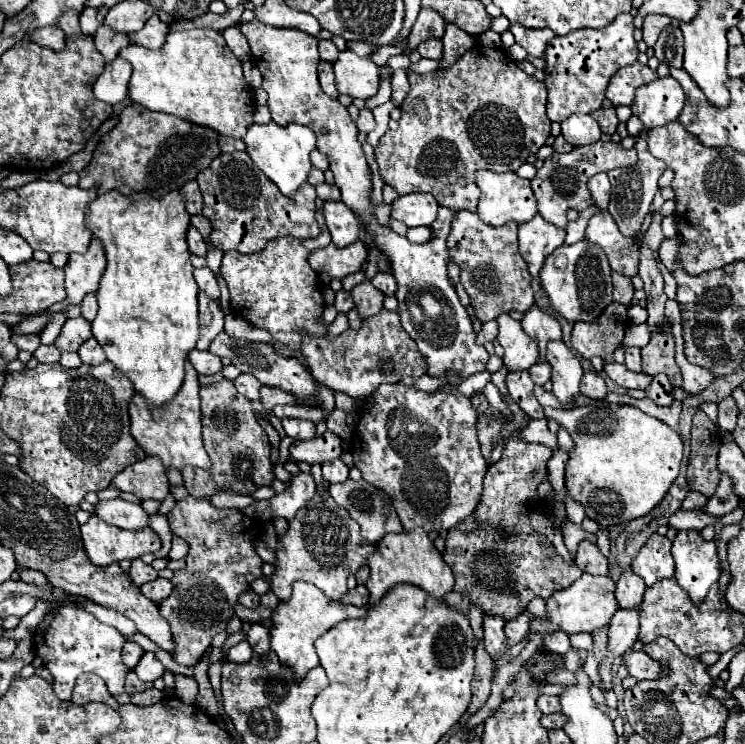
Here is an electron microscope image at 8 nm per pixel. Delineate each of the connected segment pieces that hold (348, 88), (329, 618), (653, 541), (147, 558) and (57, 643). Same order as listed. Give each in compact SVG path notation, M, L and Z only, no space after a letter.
M345 49L345 51L339 53L337 61L333 63L333 69L335 69L337 91L343 93L343 95L349 95L353 99L369 99L379 89L379 67L369 57L359 57L353 51Z
M295 581L291 599L281 601L271 613L271 629L269 629L271 649L277 653L277 657L279 657L279 661L283 665L287 665L287 667L291 667L295 671L297 679L303 679L309 669L319 665L319 657L315 653L313 641L317 637L321 637L323 633L327 633L339 621L359 619L363 615L367 615L365 607L345 605L341 601L327 599L327 595L321 589L317 589L315 585L305 583L305 581Z
M653 533L649 541L641 547L637 557L631 563L631 569L645 579L647 587L661 579L669 579L675 575L673 557L671 557L671 541L665 535Z
M158 513L151 515L149 526L159 535L162 541L162 547L157 553L145 554L141 557L141 559L147 564L151 564L157 558L168 556L171 548L171 541L174 536L169 527L167 517L164 515Z
M75 605L55 607L39 623L37 633L35 633L37 655L43 659L45 667L55 677L53 691L63 701L71 699L75 679L81 673L95 673L95 675L99 675L105 681L105 685L107 685L107 689L109 689L109 693L113 697L123 695L125 693L125 689L123 689L125 675L129 673L125 663L121 661L123 643L125 643L125 639L123 639L123 635L119 635L119 631L115 631L115 627L99 623L91 613L85 613L83 609L79 609Z

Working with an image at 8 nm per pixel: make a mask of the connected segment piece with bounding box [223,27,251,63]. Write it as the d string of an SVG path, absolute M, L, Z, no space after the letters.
M227 27L227 29L223 31L223 37L225 37L229 49L233 51L233 55L235 55L241 63L245 63L245 61L251 59L251 49L249 49L249 45L247 45L247 39L243 39L243 35L239 33L237 27Z

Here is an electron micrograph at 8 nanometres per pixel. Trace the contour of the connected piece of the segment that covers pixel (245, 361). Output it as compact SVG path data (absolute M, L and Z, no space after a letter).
M225 331L219 333L211 347L211 353L215 353L217 357L229 357L231 365L239 367L241 373L251 373L253 377L257 377L263 385L269 387L279 387L283 391L289 391L293 395L297 395L299 399L313 399L317 397L317 387L315 381L311 377L311 373L297 361L297 359L283 359L283 355L275 355L275 349L267 343L255 343L255 341L245 341L245 339L233 339L229 337Z

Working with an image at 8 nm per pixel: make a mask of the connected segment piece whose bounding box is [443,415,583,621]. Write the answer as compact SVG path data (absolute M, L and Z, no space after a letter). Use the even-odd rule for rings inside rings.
M523 419L523 425L509 435L501 459L489 467L483 481L481 503L477 505L477 527L471 533L451 529L445 539L443 559L453 569L455 591L469 595L473 605L479 605L487 615L499 615L505 621L517 617L527 609L533 597L547 599L553 591L569 587L581 577L581 569L573 563L567 565L555 553L555 547L529 523L529 501L531 509L537 509L537 485L545 479L545 463L551 457L551 449L539 443L525 441L519 431L531 419ZM547 543L547 547L543 545Z

